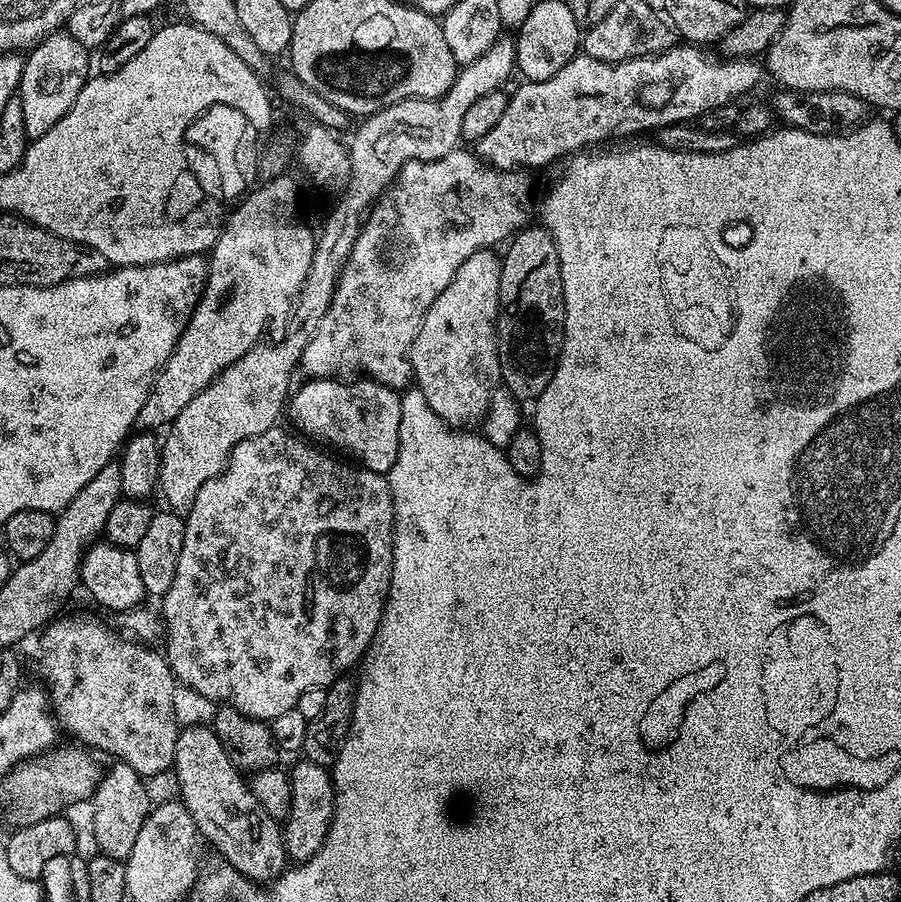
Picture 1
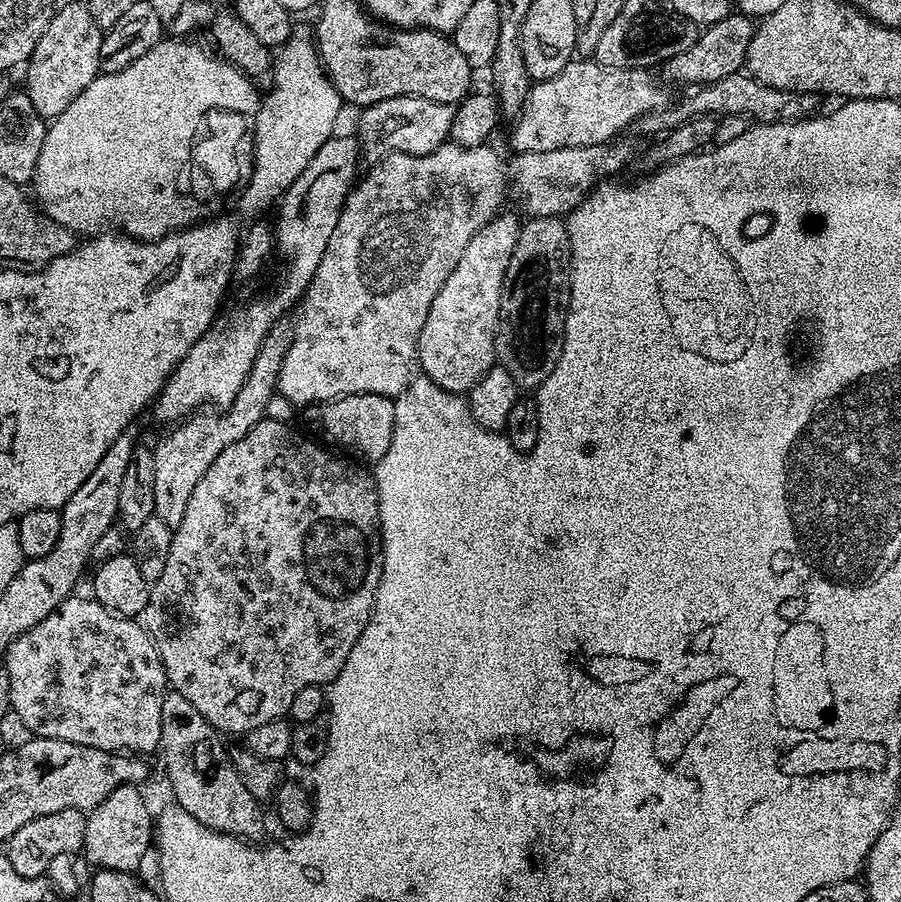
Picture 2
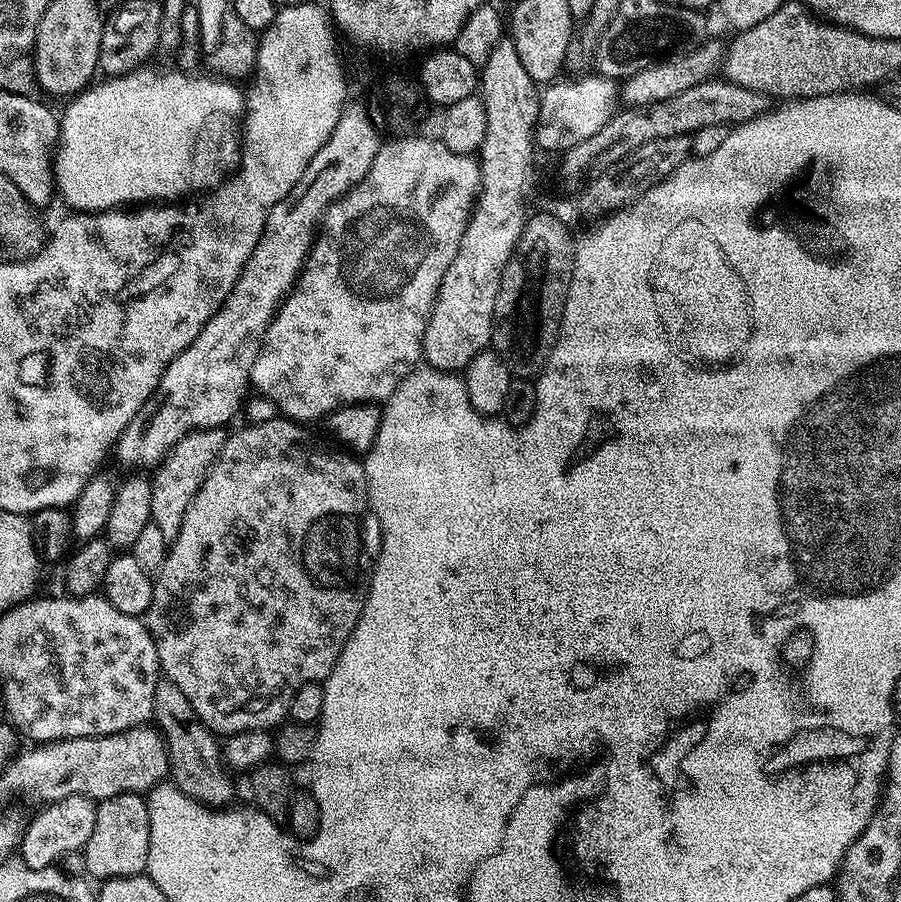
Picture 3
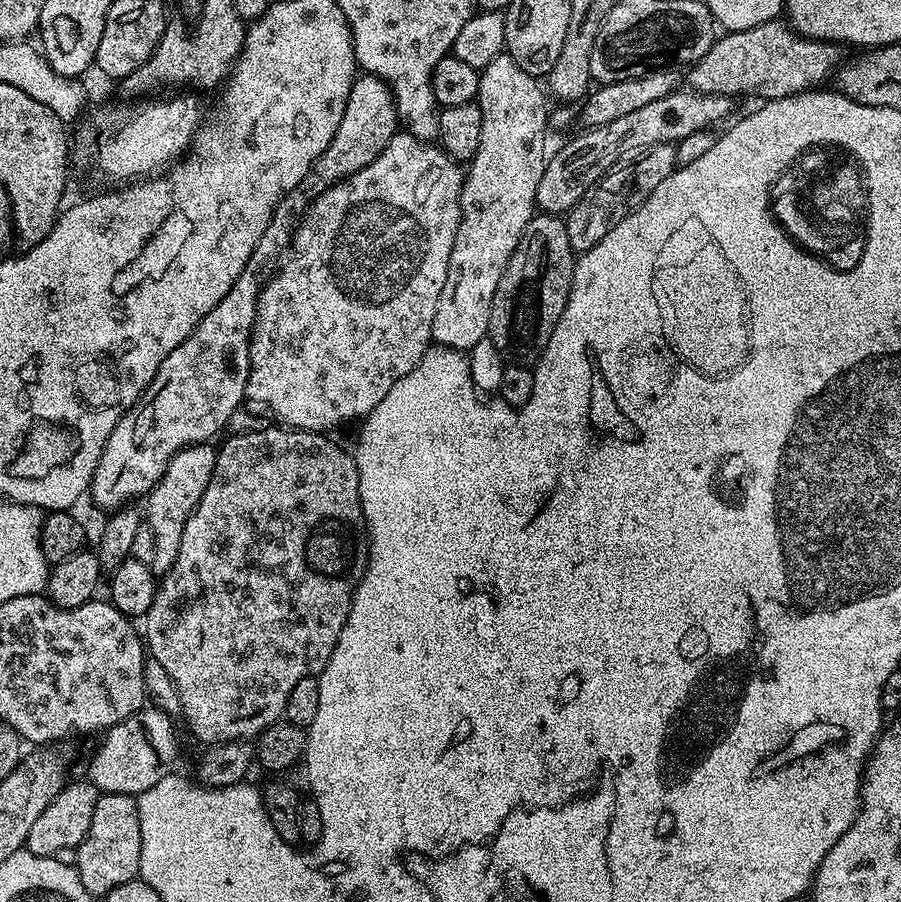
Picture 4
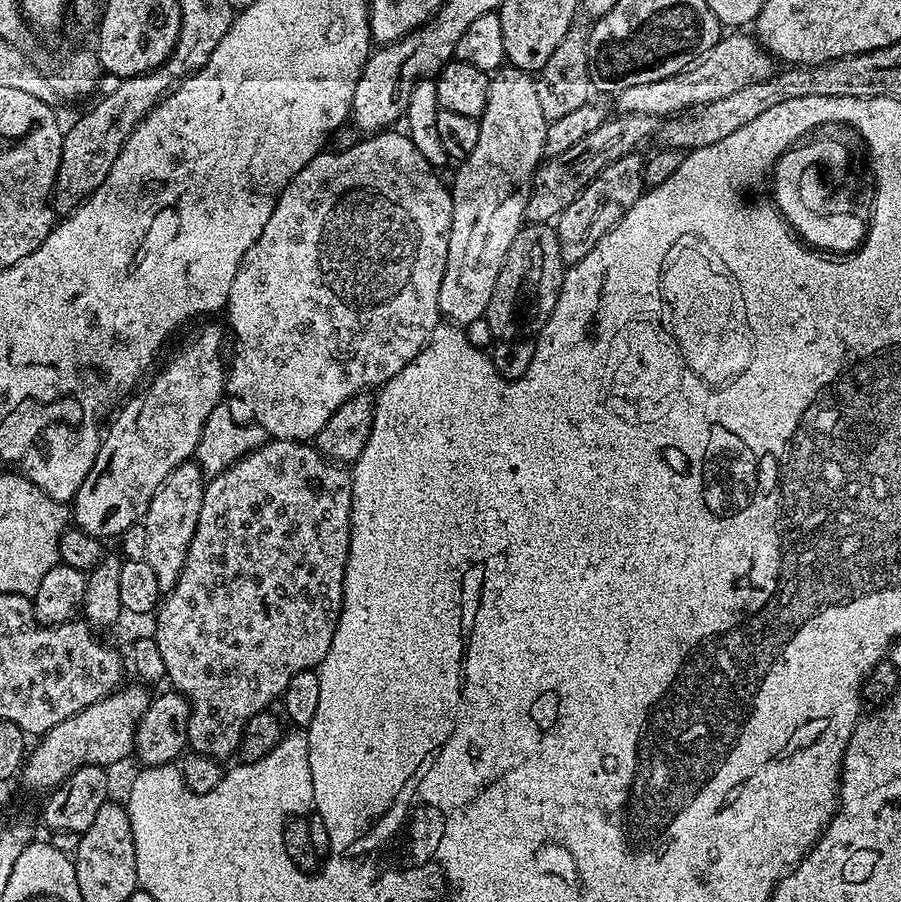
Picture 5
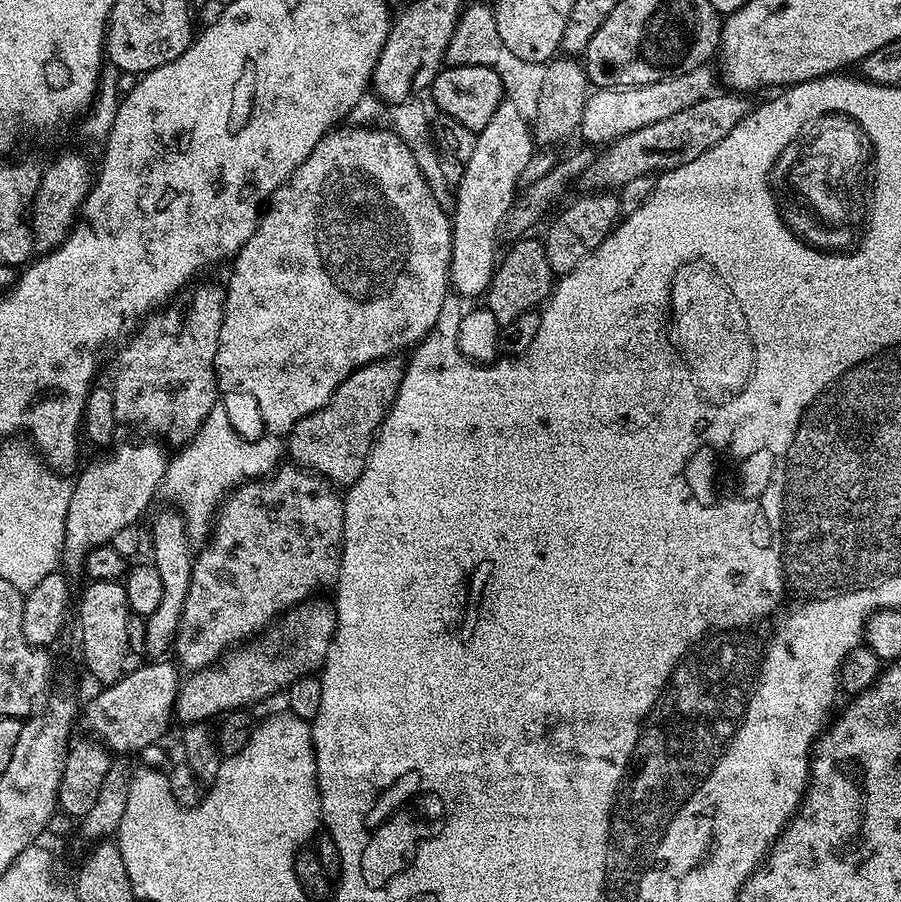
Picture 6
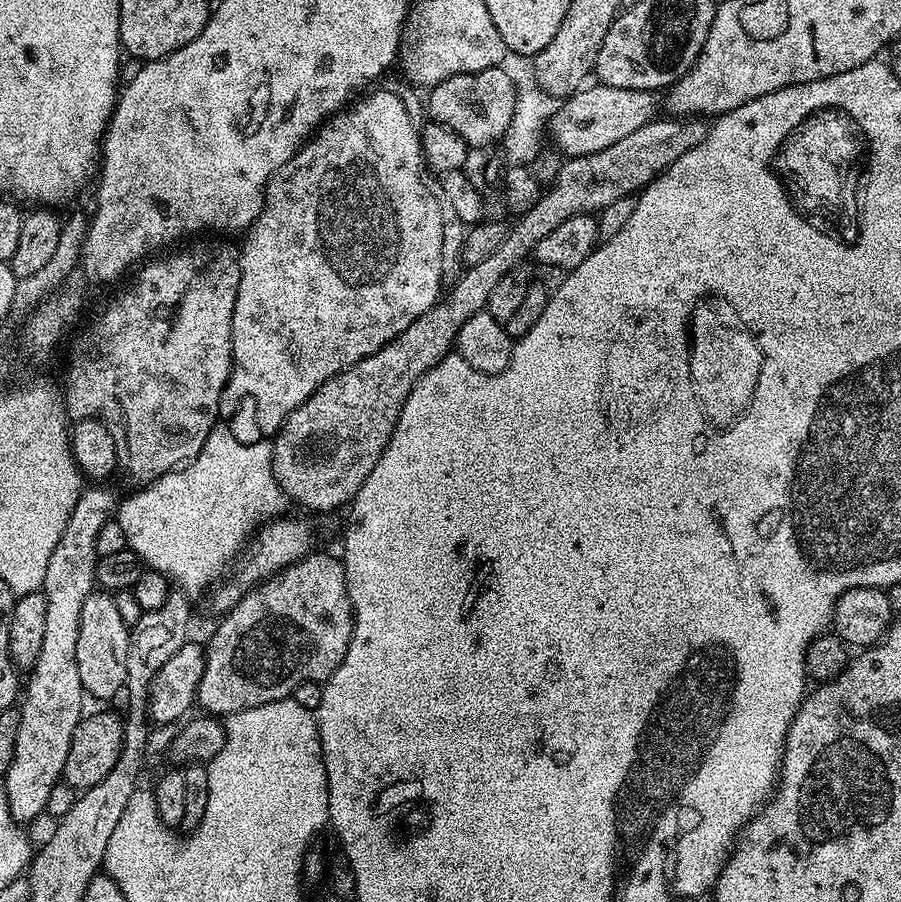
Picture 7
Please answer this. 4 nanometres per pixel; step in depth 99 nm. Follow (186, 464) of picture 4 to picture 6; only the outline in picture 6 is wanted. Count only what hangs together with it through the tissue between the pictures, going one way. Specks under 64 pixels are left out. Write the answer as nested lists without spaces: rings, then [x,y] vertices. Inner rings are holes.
[[[165,507],[165,512],[160,512],[152,520],[152,556],[150,563],[158,570],[158,575],[162,577],[162,599],[158,602],[154,614],[150,614],[143,621],[142,631],[145,634],[145,640],[142,643],[142,649],[148,658],[160,658],[165,655],[164,651],[173,647],[176,631],[182,618],[182,606],[186,606],[186,593],[190,591],[190,578],[192,577],[192,562],[194,559],[194,544],[188,538],[188,524],[184,520],[183,514],[175,507]]]

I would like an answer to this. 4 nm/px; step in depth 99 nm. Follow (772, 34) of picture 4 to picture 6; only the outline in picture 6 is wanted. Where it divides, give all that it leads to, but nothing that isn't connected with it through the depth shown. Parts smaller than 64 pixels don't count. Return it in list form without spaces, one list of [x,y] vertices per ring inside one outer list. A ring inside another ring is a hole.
[[[701,66],[693,72],[671,76],[658,82],[650,82],[646,86],[633,88],[606,88],[596,90],[584,103],[580,119],[579,135],[585,136],[592,144],[607,146],[614,140],[620,140],[634,130],[642,130],[642,126],[650,126],[653,122],[663,122],[673,114],[682,114],[686,106],[694,106],[699,100],[713,95],[718,84],[718,76],[711,67]]]

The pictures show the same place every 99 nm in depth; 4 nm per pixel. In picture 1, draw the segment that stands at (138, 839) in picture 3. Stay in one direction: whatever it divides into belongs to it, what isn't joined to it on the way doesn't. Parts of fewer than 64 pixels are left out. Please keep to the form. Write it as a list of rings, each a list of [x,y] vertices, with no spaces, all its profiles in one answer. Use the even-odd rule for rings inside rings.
[[[116,762],[109,772],[105,771],[96,783],[96,790],[90,797],[92,804],[92,836],[96,839],[95,851],[112,860],[125,861],[138,838],[138,830],[150,811],[145,781],[137,772]]]

